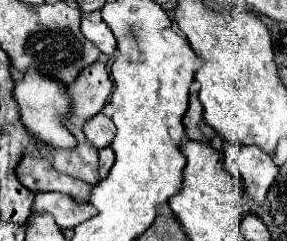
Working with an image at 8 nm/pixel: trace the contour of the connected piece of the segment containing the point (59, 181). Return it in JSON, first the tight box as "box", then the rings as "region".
{"box":[19,149,91,201],"region":[[[37,149],[27,151],[23,155],[23,161],[19,163],[19,181],[27,185],[31,191],[61,191],[67,195],[73,195],[77,201],[87,201],[91,195],[91,185],[67,177],[51,167],[51,161],[45,159]]]}

